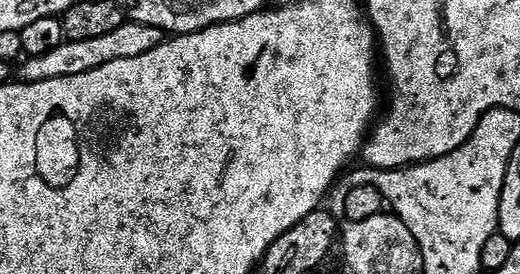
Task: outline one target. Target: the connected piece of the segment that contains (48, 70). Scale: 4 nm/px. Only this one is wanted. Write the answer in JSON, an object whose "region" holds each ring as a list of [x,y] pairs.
{"region":[[[126,22],[110,34],[86,38],[86,42],[65,40],[62,46],[58,46],[58,50],[50,50],[50,54],[29,56],[19,65],[21,68],[20,72],[18,68],[18,76],[23,83],[33,84],[46,82],[50,78],[70,78],[74,74],[86,74],[90,70],[98,70],[98,66],[106,66],[106,62],[118,62],[122,58],[138,58],[138,54],[150,54],[150,50],[164,43],[165,39],[166,33],[162,28]]]}

